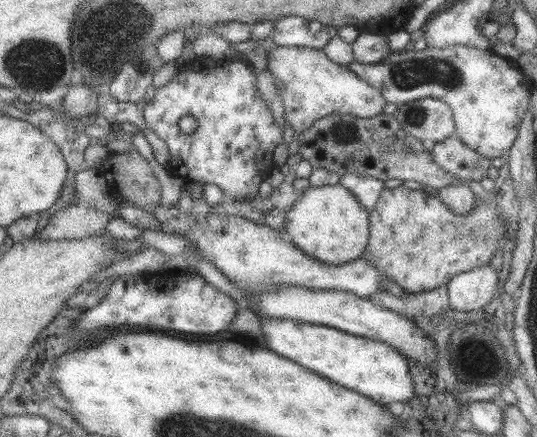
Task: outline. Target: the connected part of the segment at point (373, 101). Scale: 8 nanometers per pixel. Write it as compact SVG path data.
M277 46L276 50L270 54L272 58L268 63L268 69L284 84L280 95L286 101L287 123L296 127L298 131L304 133L320 119L333 114L351 114L360 118L376 118L378 115L384 114L388 101L384 97L383 91L368 83L368 80L360 78L348 66L334 62L326 50L302 46Z

